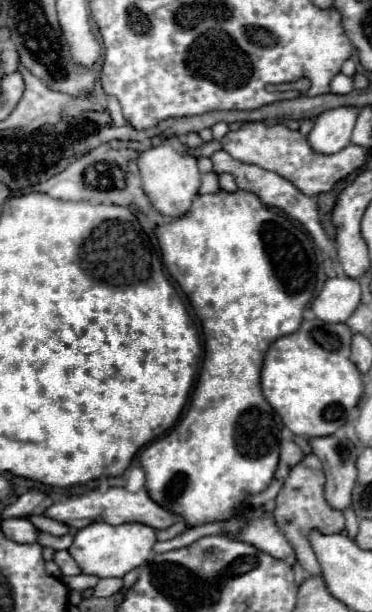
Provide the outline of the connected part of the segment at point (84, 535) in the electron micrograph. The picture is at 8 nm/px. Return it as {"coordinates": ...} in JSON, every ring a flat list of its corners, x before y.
{"coordinates":[[91,523,75,533,73,543,67,551,85,575,123,577,125,573,129,573,135,567,141,567,149,559,155,541,155,529,143,527,141,523,123,523,117,527,109,523]]}

